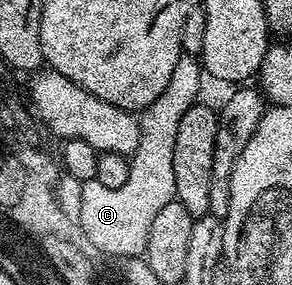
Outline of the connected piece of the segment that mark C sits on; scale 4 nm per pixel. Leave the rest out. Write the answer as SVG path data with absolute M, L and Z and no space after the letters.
M180 55L177 66L169 76L169 85L165 85L165 93L138 112L139 144L129 157L130 179L127 180L127 186L120 191L104 190L98 185L78 188L82 238L88 244L99 246L104 256L144 254L146 236L153 226L153 217L157 217L158 211L175 198L173 145L177 137L177 125L181 125L181 117L185 117L188 109L200 102L199 90L203 87L203 79L205 72L200 60L194 55Z

